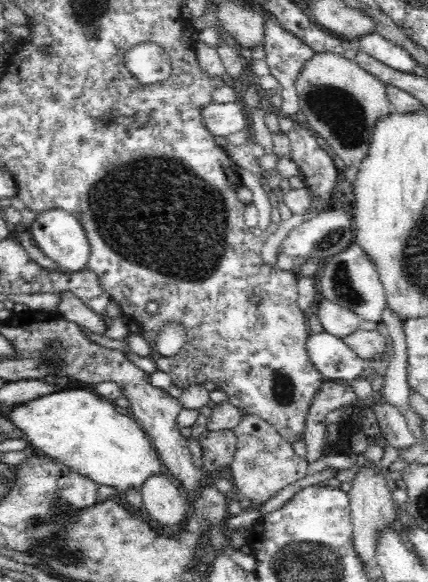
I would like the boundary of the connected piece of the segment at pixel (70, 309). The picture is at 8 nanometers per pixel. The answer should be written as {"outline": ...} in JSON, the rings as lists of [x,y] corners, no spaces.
{"outline":[[[64,294],[60,298],[57,313],[64,316],[65,319],[73,320],[91,333],[105,336],[110,324],[106,315],[95,313],[73,294]]]}

